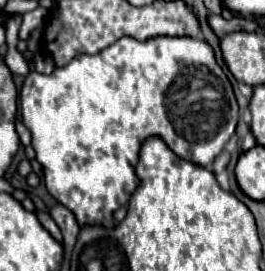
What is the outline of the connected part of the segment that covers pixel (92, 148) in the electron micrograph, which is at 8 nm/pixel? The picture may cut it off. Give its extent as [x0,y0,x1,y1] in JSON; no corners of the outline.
[20,36,238,226]

